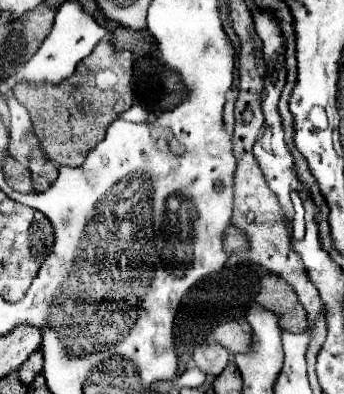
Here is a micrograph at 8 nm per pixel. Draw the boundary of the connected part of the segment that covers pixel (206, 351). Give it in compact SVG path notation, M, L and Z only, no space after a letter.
M207 343L207 345L199 345L195 349L195 365L209 377L217 377L227 363L231 361L231 355L225 347L219 347L219 343Z

